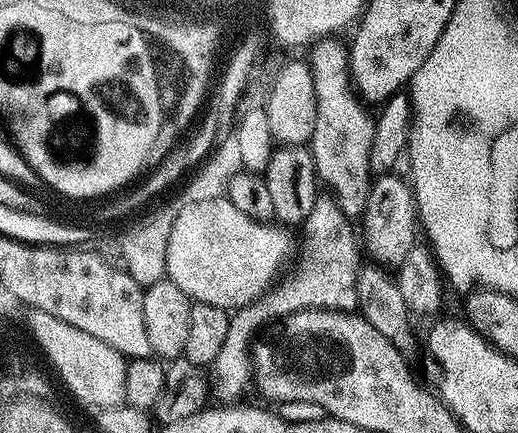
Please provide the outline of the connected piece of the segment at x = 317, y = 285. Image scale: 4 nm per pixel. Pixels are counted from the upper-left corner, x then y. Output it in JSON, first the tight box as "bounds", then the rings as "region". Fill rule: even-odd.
{"bounds":[213,195,361,382],"region":[[[316,195],[313,210],[309,210],[301,225],[303,241],[299,244],[295,269],[288,276],[280,275],[277,283],[267,288],[263,295],[251,300],[243,308],[234,309],[225,343],[215,359],[213,371],[217,375],[237,382],[244,378],[249,366],[249,344],[255,331],[273,316],[282,318],[309,308],[329,308],[337,312],[358,309],[359,299],[355,283],[361,271],[361,240],[357,235],[356,225],[355,228],[351,225],[354,224],[352,217],[343,212],[334,195],[326,195]]]}

